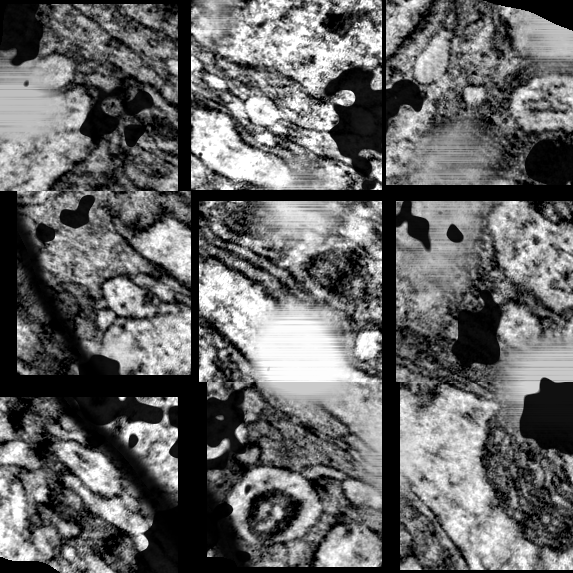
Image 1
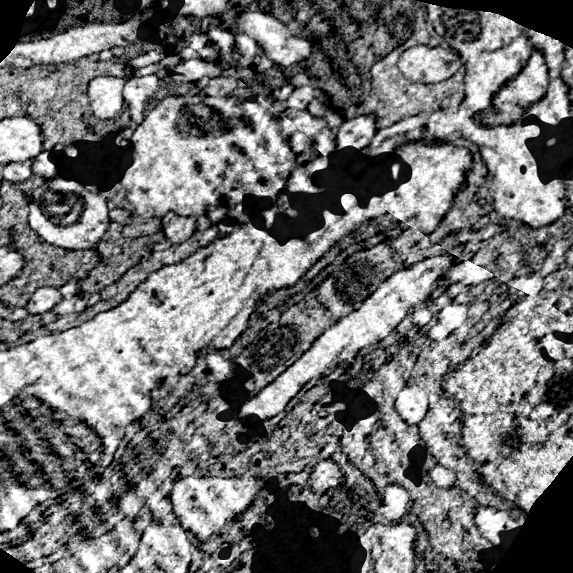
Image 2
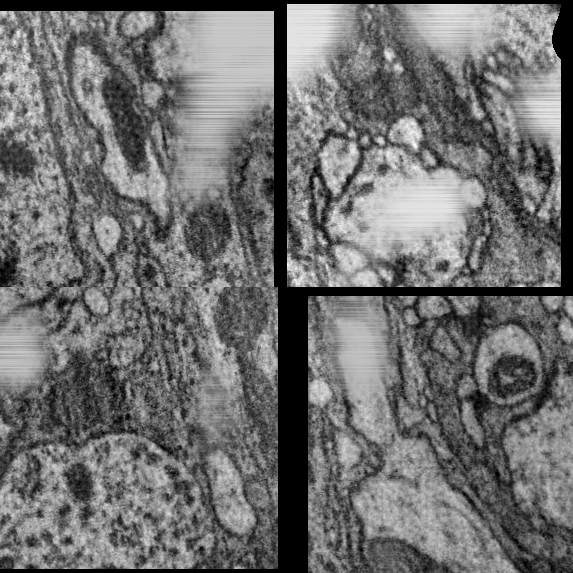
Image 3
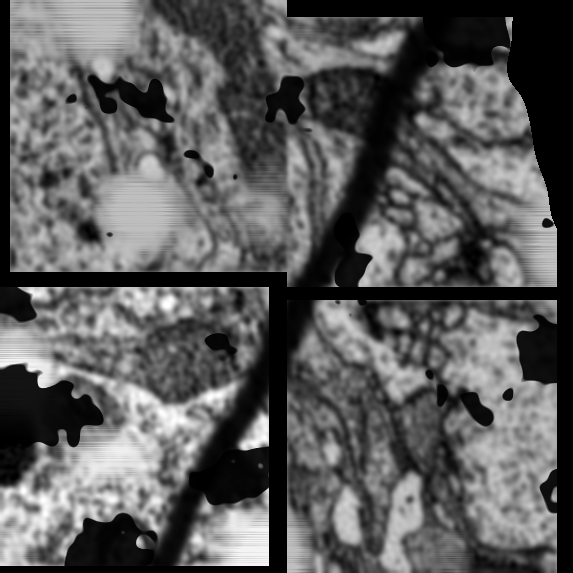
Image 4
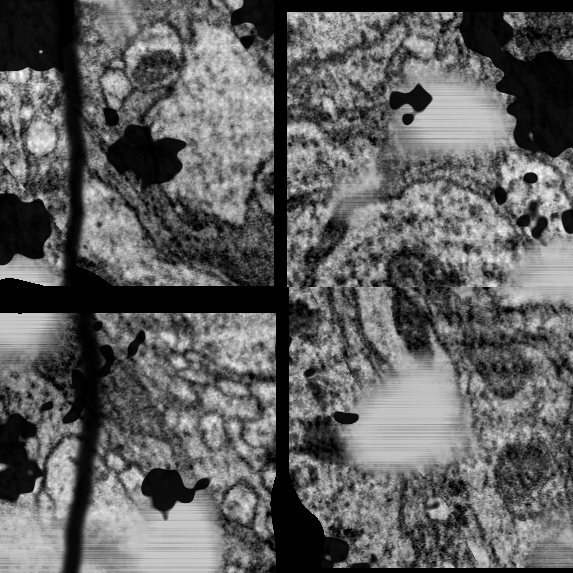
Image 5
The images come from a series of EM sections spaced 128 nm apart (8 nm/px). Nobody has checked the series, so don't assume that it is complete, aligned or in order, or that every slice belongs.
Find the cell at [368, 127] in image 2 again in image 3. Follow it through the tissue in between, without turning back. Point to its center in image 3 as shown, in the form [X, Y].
[340, 159]

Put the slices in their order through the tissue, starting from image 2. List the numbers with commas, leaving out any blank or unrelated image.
2, 1, 3, 5, 4

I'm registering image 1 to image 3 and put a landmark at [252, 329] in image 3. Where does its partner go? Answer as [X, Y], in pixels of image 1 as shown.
[332, 295]

